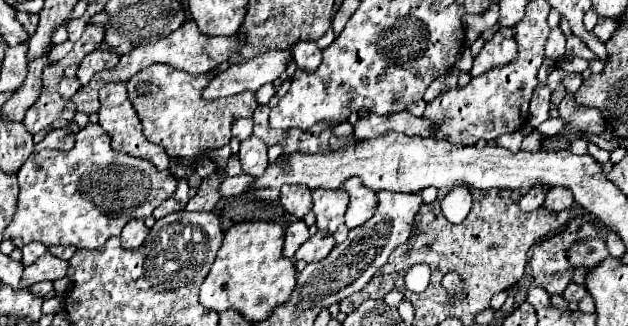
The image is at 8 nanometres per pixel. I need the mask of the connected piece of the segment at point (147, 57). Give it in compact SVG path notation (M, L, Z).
M188 20L188 22L184 22L184 26L174 30L164 40L150 44L150 46L144 46L144 48L136 48L130 56L122 56L116 68L100 72L100 80L102 82L116 82L116 80L128 82L128 78L132 78L136 72L140 72L142 68L156 64L156 62L170 64L170 66L184 70L184 72L190 72L190 74L202 74L202 72L208 72L214 66L226 62L232 52L240 52L240 34L234 34L232 38L206 38L204 34L200 34L196 22Z

